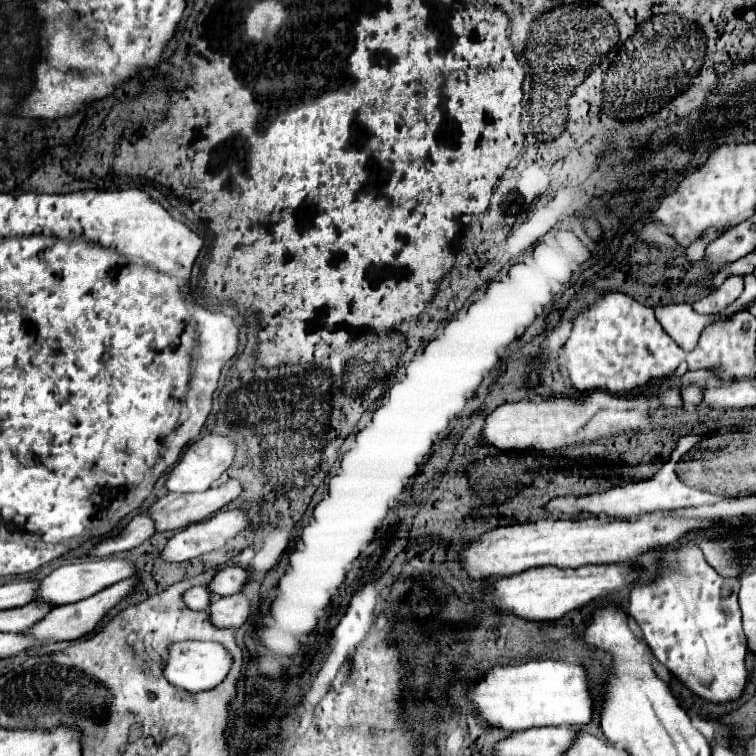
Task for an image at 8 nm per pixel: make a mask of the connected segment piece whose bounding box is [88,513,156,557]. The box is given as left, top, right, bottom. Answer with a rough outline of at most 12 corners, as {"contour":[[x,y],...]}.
{"contour":[[140,513],[118,535],[102,541],[88,555],[138,547],[156,533],[152,517]]}

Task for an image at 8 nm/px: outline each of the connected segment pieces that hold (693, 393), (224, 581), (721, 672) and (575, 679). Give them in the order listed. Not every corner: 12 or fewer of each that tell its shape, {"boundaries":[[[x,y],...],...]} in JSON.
{"boundaries":[[[688,387],[684,393],[684,403],[700,403],[704,389]],[[218,573],[210,585],[216,595],[232,595],[236,575]],[[698,545],[662,551],[628,615],[706,701],[738,699],[738,579]],[[582,663],[490,667],[468,699],[494,727],[586,725]]]}

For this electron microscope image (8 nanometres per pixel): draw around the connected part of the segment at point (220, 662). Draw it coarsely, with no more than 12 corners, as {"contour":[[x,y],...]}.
{"contour":[[174,643],[164,677],[190,693],[222,683],[232,655],[220,643]]}

